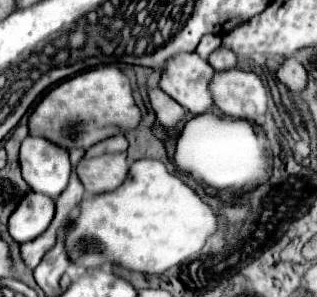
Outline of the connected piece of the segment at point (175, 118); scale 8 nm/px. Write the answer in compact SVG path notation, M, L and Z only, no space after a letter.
M150 88L148 96L150 96L150 104L156 112L156 118L164 128L176 128L186 118L186 110L160 88L154 88L154 90Z

